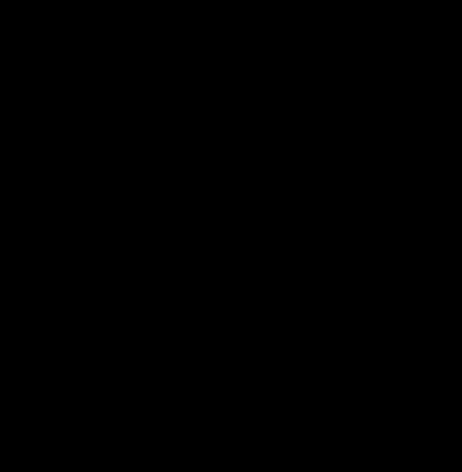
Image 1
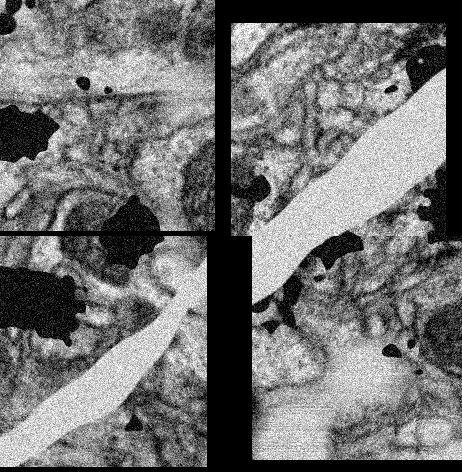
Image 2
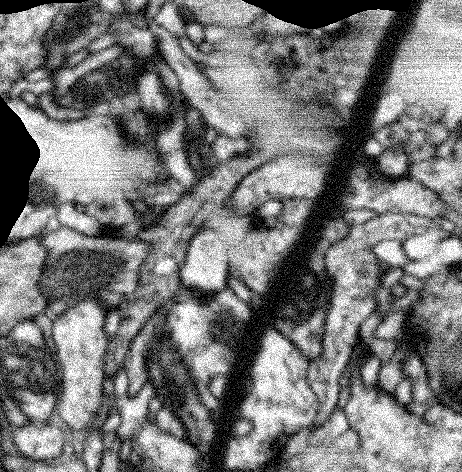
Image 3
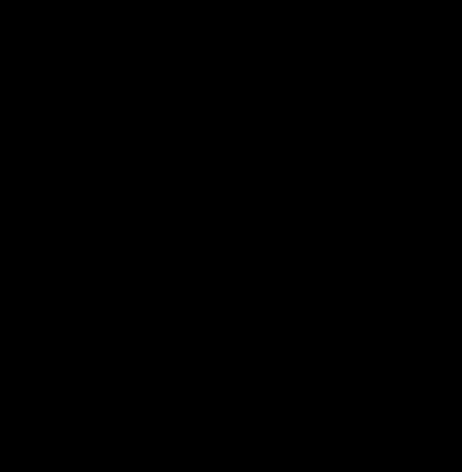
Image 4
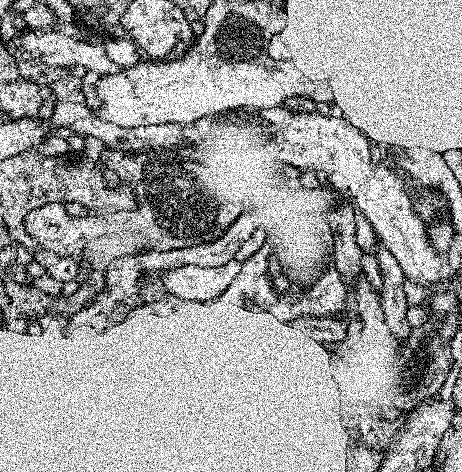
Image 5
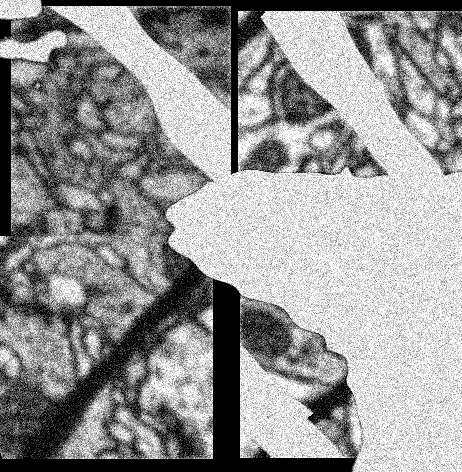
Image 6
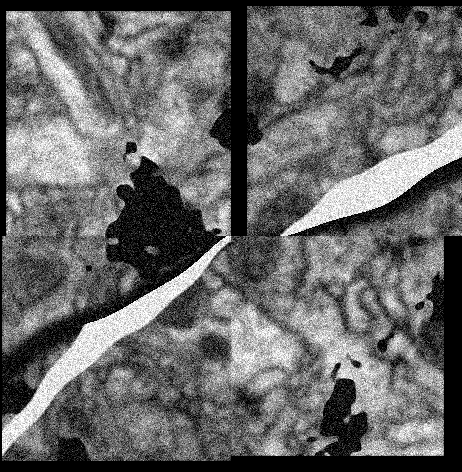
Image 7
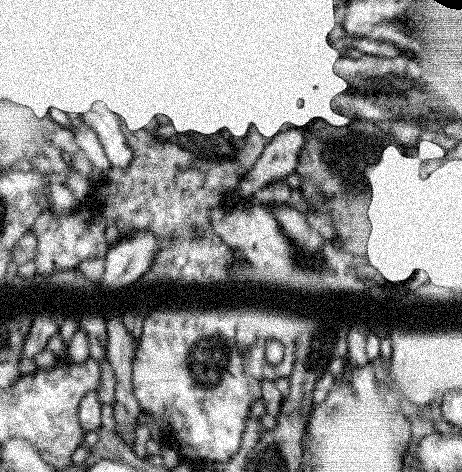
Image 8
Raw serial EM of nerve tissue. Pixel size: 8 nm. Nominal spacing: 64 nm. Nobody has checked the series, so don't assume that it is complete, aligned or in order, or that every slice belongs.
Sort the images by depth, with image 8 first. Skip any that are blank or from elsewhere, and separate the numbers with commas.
8, 3, 6, 7, 2, 5

